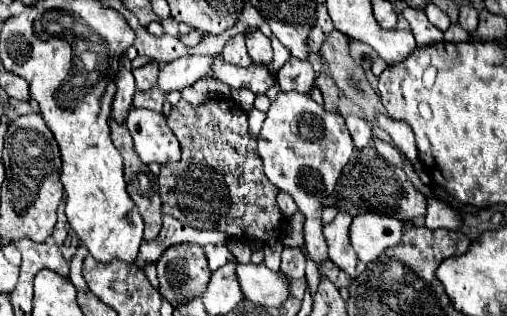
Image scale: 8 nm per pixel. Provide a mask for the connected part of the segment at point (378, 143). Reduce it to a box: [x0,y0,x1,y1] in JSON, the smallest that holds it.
[373,139,403,167]

